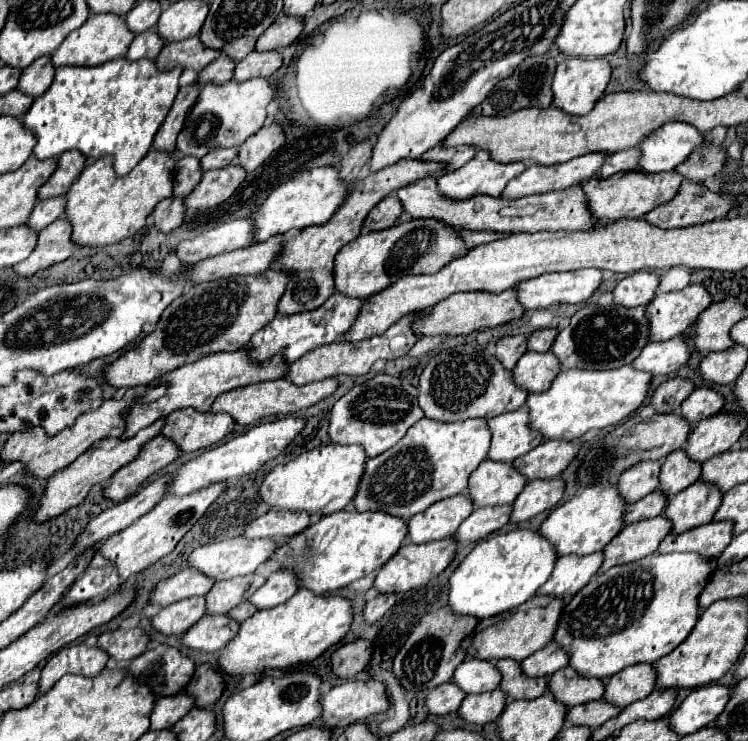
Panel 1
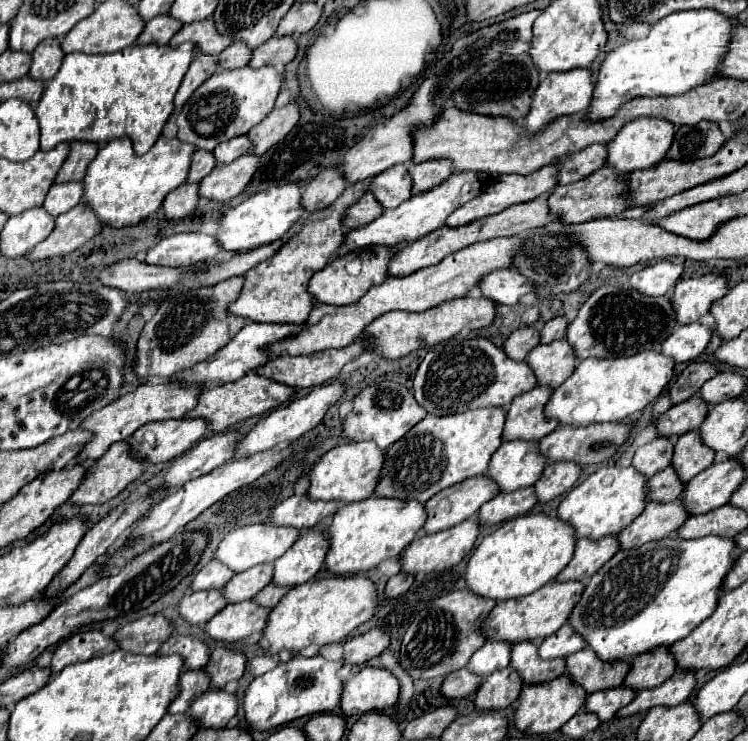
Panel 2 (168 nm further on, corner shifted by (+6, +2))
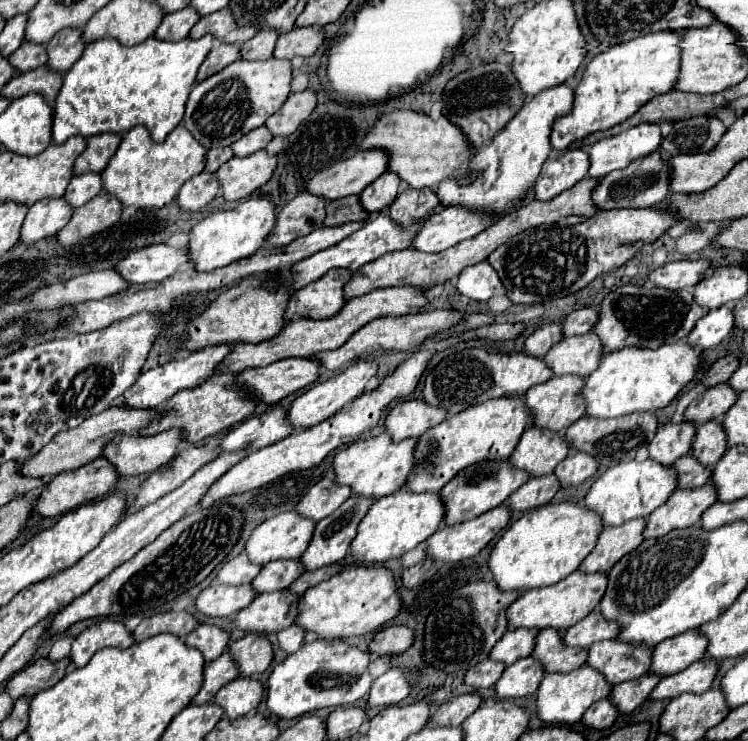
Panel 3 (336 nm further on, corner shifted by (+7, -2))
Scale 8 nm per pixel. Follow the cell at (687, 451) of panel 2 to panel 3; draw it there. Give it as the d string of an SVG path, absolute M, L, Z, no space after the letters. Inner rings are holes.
M710 420L698 426L692 454L696 454L700 462L704 462L706 466L714 466L722 458L726 448L728 444L726 444L726 432L722 426L722 420Z

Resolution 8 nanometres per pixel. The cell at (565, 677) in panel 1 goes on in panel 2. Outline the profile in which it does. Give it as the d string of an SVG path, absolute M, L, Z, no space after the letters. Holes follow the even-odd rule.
M579 650L577 654L567 658L567 676L575 686L581 686L587 694L617 688L621 678L625 678L625 670L629 670L629 662L613 662L613 666L605 666L591 650Z

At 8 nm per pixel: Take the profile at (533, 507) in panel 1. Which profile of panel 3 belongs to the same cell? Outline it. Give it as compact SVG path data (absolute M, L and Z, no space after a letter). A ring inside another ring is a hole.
M570 452L566 460L562 460L556 466L556 476L562 482L562 486L568 484L580 484L586 478L594 476L598 470L598 460L592 454L586 452Z

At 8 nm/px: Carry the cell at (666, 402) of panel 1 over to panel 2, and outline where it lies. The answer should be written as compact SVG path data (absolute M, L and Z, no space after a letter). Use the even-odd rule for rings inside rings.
M691 362L675 380L675 384L669 388L667 396L671 398L671 404L679 404L689 400L691 396L697 394L697 390L711 378L715 376L713 364L707 362Z

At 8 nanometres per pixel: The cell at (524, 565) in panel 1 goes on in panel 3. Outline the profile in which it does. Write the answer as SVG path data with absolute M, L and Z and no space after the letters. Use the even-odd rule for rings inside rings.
M560 502L528 510L524 512L522 518L518 518L508 526L508 530L502 534L502 538L498 540L498 544L490 554L490 572L494 574L494 582L500 586L500 590L520 590L520 592L556 584L564 580L568 574L572 574L580 566L580 562L594 550L602 528L604 524L600 514L596 514L590 508L584 508L584 504Z

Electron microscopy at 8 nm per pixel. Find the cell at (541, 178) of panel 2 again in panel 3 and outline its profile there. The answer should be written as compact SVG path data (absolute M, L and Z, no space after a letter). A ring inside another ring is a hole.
M442 210L430 216L412 238L410 248L418 252L436 254L456 246L458 242L472 238L484 230L484 222L476 214L464 214L464 210Z

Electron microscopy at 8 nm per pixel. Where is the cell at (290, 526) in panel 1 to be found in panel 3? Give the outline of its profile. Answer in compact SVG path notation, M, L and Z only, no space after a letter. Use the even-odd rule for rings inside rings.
M326 476L308 490L308 494L296 506L296 512L300 512L306 518L312 518L314 522L320 522L336 508L340 508L350 496L352 488L340 486L334 482L334 478Z

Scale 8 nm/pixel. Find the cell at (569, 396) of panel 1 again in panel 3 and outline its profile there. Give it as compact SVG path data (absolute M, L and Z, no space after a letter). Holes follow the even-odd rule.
M680 340L674 344L664 344L656 350L630 346L630 348L622 348L616 352L608 352L608 354L604 354L598 370L586 378L586 386L582 390L582 396L586 398L586 404L588 404L586 414L594 416L594 418L618 418L618 416L626 416L626 414L632 414L638 410L654 412L658 408L664 408L696 378L702 362L704 362L702 354L696 352L686 340Z

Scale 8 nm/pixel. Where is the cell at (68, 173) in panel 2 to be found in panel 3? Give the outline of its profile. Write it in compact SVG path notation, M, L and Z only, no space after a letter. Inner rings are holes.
M96 134L96 138L88 138L88 148L76 158L74 174L102 172L108 166L108 160L116 154L120 142L120 134Z

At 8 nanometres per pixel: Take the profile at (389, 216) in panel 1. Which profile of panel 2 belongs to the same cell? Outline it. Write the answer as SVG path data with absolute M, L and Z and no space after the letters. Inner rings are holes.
M367 192L357 204L351 206L351 210L347 210L343 224L349 230L353 230L353 228L359 228L359 226L373 222L375 218L381 216L381 212L383 212L383 206L377 202L377 198L371 192Z

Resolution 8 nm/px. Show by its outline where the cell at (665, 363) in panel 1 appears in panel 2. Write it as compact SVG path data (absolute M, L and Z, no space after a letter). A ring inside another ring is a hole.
M693 322L689 326L679 326L661 344L659 352L673 358L675 362L689 362L705 350L705 346L711 338L711 332L713 332L711 326L705 326L705 324L699 324L699 322Z

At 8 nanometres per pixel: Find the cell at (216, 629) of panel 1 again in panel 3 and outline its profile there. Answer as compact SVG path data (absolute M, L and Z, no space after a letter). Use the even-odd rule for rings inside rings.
M276 590L260 594L250 606L240 610L234 618L234 624L246 632L280 632L294 624L298 616L300 596L290 590ZM292 614L292 618L290 618Z

